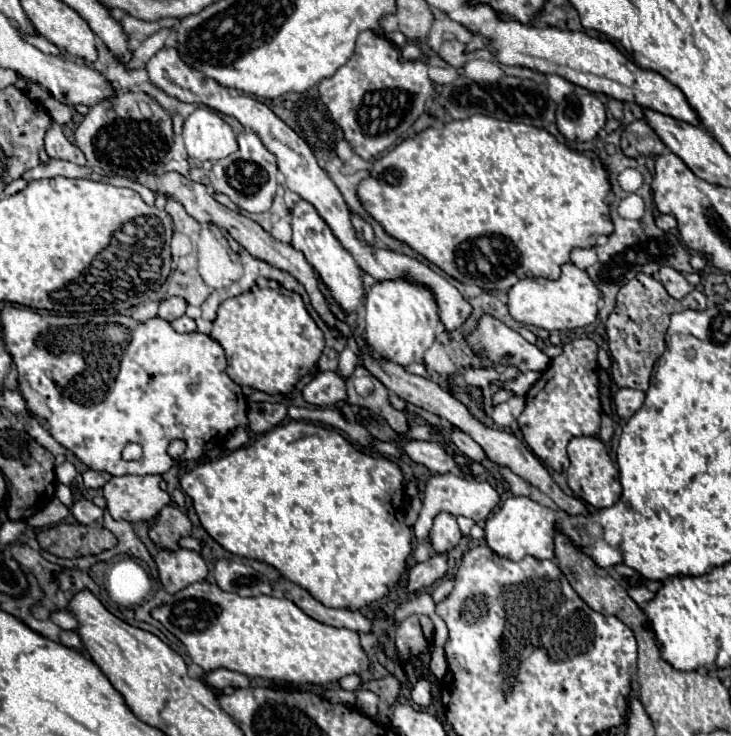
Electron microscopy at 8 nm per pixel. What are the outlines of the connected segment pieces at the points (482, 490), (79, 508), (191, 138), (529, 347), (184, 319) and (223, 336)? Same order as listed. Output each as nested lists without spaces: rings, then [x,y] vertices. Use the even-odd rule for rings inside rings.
[[[446,472],[446,474],[434,474],[428,478],[426,482],[426,490],[424,490],[424,498],[422,498],[422,510],[420,510],[420,516],[418,516],[418,522],[414,524],[414,534],[418,540],[424,540],[428,538],[428,532],[430,532],[430,526],[432,526],[432,520],[438,512],[450,512],[452,516],[466,516],[466,518],[472,518],[476,524],[484,524],[484,520],[488,518],[488,514],[498,506],[500,502],[500,496],[498,492],[488,484],[488,482],[482,482],[482,480],[468,480],[464,476],[458,476],[458,474],[452,474],[452,472]]]
[[[76,500],[72,506],[72,516],[80,522],[80,524],[94,524],[102,520],[102,510],[98,506],[94,506],[90,500]]]
[[[196,108],[184,122],[184,146],[190,160],[222,160],[238,150],[232,128],[210,108]]]
[[[482,316],[478,328],[468,336],[468,342],[482,350],[486,358],[494,366],[518,366],[520,372],[528,370],[544,370],[550,362],[550,358],[536,348],[534,344],[526,342],[518,332],[510,330],[506,324],[492,316]]]
[[[184,314],[184,316],[176,318],[176,320],[172,320],[172,328],[176,332],[194,332],[196,330],[196,322]]]
[[[252,288],[246,294],[240,294],[236,298],[230,298],[220,304],[218,318],[214,320],[212,338],[220,342],[220,346],[226,352],[228,360],[228,376],[240,384],[250,386],[266,394],[290,394],[298,380],[302,380],[318,362],[322,350],[324,350],[324,332],[316,326],[314,318],[308,314],[304,300],[296,292],[288,290],[260,290]]]

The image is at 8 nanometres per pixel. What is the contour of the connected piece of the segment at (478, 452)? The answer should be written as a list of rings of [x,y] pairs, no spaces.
[[[450,426],[450,440],[460,454],[466,454],[466,458],[470,458],[474,462],[482,462],[486,458],[486,454],[482,454],[482,448],[466,432],[462,432],[454,426]]]

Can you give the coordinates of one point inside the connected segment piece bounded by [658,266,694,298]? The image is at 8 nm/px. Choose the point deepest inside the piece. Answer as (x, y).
(674, 282)

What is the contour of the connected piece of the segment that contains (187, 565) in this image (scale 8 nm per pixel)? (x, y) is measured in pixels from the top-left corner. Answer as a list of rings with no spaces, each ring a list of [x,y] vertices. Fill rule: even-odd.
[[[160,550],[154,560],[160,572],[160,582],[168,594],[176,594],[194,582],[202,582],[208,574],[202,556],[192,550]]]

